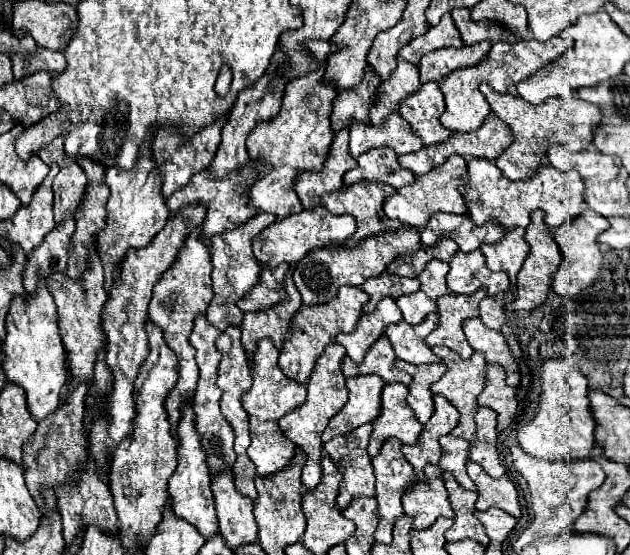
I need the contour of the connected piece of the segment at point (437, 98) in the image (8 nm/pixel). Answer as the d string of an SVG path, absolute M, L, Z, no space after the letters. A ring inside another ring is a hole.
M435 81L423 83L415 93L407 95L399 105L401 117L409 121L413 131L421 137L423 145L441 143L451 135L451 131L439 123L439 115L443 113L443 109L445 101L439 83Z

